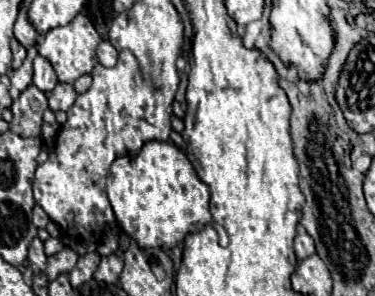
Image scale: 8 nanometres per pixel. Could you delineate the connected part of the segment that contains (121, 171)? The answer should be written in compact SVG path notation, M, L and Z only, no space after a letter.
M146 141L138 155L124 153L114 159L108 183L108 199L122 231L138 245L172 249L186 233L194 233L210 223L210 189L200 181L192 163L172 141Z

